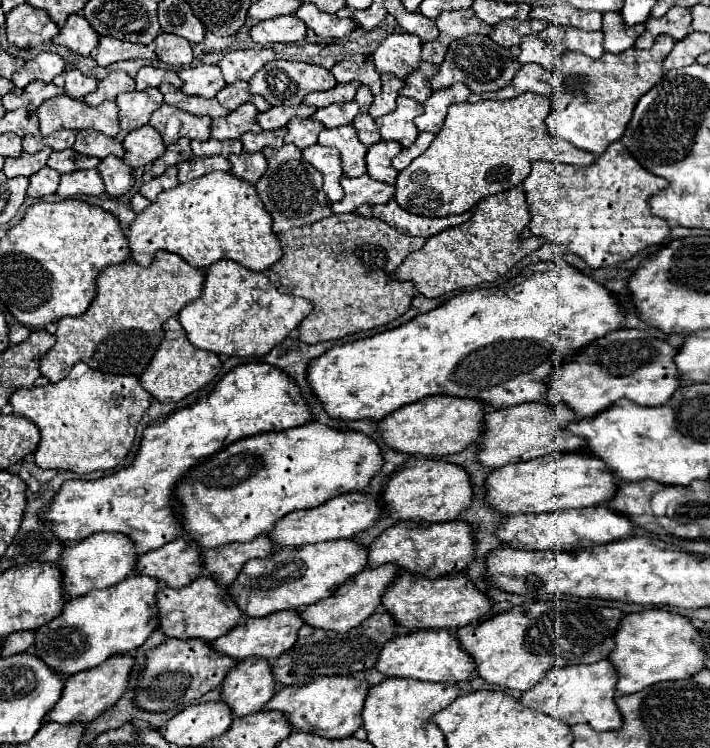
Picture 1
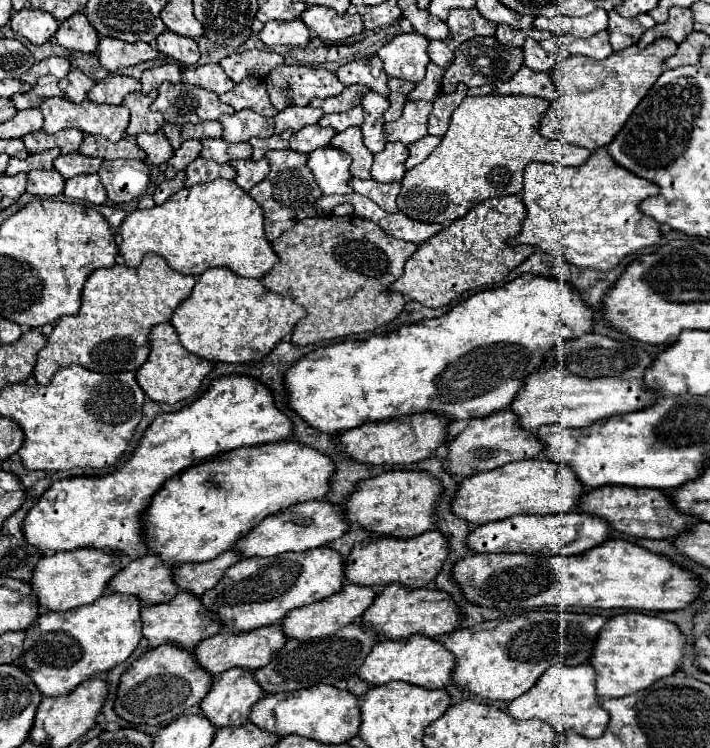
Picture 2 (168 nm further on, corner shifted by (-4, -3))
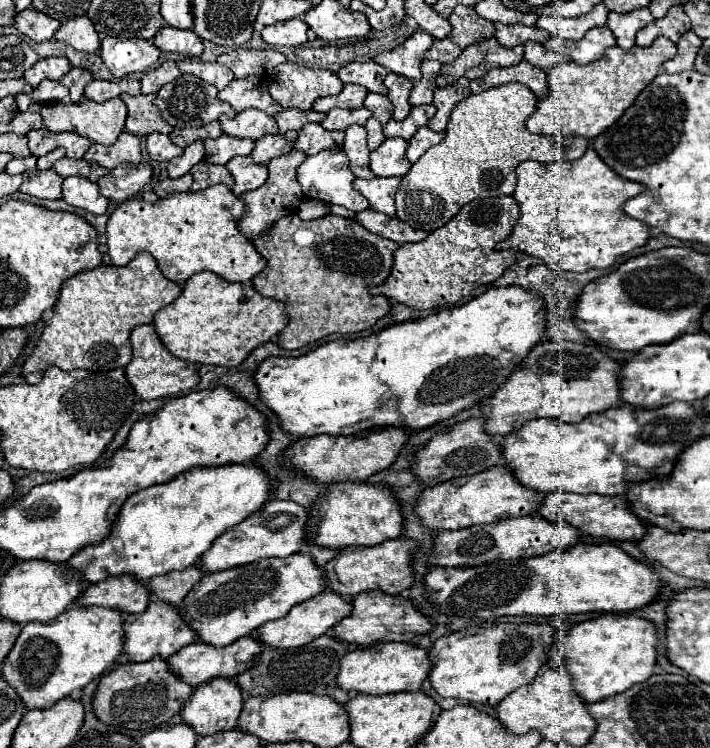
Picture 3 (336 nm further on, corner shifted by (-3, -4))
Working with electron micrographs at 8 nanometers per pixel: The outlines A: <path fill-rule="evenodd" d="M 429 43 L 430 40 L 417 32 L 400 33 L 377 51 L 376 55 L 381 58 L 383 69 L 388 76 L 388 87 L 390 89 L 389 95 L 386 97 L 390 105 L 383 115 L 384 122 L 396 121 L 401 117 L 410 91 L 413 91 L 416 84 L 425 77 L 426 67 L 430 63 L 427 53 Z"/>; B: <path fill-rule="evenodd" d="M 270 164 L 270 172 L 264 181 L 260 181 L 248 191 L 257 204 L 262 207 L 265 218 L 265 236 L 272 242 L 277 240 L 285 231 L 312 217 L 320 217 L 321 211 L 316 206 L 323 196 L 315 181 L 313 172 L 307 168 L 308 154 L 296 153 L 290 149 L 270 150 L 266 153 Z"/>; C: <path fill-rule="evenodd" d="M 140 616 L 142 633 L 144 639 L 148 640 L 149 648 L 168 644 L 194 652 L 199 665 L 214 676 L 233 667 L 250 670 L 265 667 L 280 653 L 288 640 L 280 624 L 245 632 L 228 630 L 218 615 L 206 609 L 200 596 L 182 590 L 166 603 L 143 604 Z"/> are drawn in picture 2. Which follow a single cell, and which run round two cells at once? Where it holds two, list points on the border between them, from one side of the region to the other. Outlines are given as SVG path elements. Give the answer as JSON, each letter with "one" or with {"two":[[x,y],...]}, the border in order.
{"A":{"two":[[388,78],[405,78],[416,83]]},"B":"one","C":{"two":[[227,629],[204,638],[193,648],[194,651]]}}

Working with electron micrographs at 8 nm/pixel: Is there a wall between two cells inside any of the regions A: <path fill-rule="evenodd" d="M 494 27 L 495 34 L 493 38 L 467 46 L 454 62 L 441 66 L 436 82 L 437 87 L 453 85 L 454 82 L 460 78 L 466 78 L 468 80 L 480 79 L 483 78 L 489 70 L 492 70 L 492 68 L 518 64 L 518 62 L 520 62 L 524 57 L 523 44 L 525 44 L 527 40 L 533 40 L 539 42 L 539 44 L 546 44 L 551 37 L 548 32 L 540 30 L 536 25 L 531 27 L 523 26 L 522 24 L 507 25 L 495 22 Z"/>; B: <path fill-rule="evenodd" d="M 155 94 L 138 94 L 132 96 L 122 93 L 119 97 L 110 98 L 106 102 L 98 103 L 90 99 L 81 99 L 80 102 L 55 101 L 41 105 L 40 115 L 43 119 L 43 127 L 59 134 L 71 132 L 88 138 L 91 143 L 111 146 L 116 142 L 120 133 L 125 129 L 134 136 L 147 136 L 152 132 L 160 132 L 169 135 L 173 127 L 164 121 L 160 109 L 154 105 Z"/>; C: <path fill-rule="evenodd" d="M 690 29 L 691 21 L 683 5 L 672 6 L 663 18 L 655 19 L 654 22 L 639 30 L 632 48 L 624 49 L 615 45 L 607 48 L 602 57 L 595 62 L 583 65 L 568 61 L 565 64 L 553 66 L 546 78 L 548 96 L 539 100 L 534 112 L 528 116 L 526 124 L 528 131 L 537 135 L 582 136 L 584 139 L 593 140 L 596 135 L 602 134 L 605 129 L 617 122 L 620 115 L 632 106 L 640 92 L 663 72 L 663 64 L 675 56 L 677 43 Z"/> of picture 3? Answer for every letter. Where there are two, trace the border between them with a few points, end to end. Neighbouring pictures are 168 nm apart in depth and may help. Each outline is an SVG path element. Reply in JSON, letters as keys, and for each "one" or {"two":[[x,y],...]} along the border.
{"A":{"two":[[494,37],[507,47],[522,45]]},"B":{"two":[[119,96],[127,109],[124,122],[125,128]]},"C":{"two":[[676,43],[667,37],[660,36],[650,45],[635,45]]}}

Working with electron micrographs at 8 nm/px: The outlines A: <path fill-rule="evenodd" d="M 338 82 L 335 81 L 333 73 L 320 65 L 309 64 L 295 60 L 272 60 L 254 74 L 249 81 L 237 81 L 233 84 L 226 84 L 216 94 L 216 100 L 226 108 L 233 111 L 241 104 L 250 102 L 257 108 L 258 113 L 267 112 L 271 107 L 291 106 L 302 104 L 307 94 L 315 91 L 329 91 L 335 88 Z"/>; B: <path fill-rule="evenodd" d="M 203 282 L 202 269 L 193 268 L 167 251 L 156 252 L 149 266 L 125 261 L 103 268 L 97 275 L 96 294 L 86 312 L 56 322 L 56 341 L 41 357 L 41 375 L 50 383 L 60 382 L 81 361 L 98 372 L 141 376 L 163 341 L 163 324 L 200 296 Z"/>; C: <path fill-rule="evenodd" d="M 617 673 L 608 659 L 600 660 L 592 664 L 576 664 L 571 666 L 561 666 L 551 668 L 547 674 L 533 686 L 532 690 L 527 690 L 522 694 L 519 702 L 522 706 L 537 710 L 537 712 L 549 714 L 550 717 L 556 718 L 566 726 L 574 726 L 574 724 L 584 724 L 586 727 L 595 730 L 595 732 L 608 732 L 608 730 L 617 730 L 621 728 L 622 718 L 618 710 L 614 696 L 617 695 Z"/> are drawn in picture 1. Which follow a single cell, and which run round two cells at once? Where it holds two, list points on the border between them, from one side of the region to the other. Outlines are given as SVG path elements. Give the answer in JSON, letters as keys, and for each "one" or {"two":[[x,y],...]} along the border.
{"A":{"two":[[248,81],[249,90],[262,96],[272,106]]},"B":"one","C":"one"}

